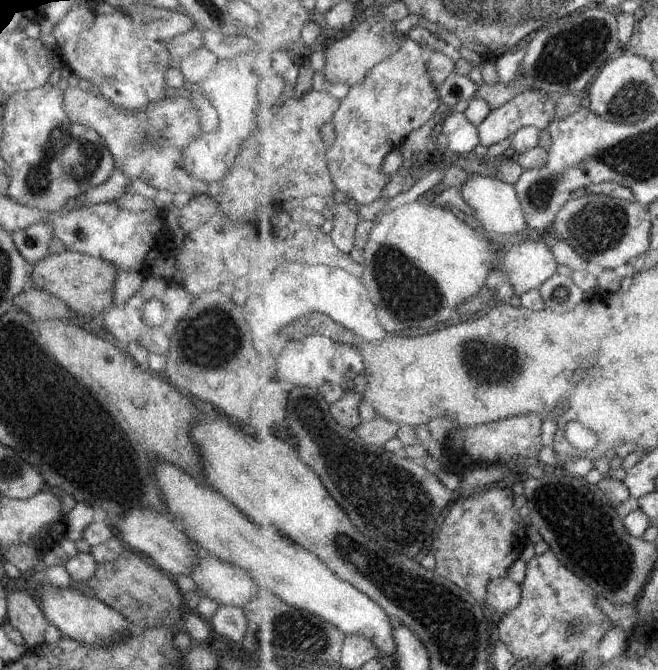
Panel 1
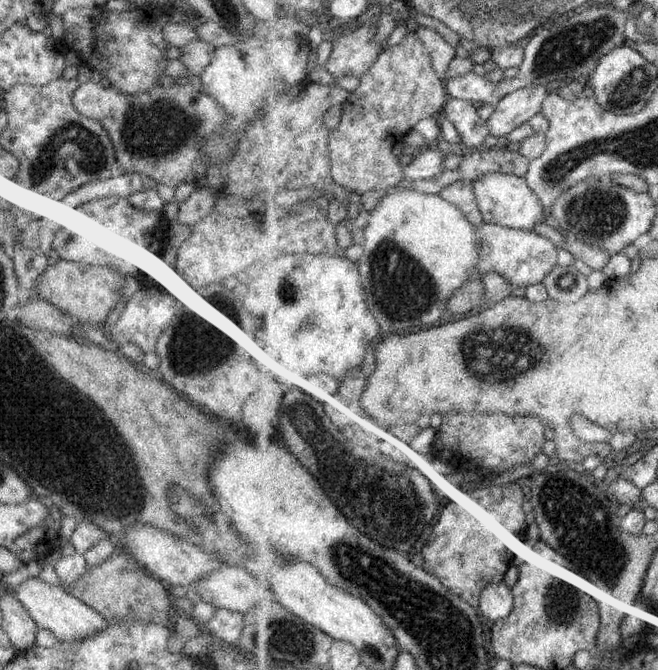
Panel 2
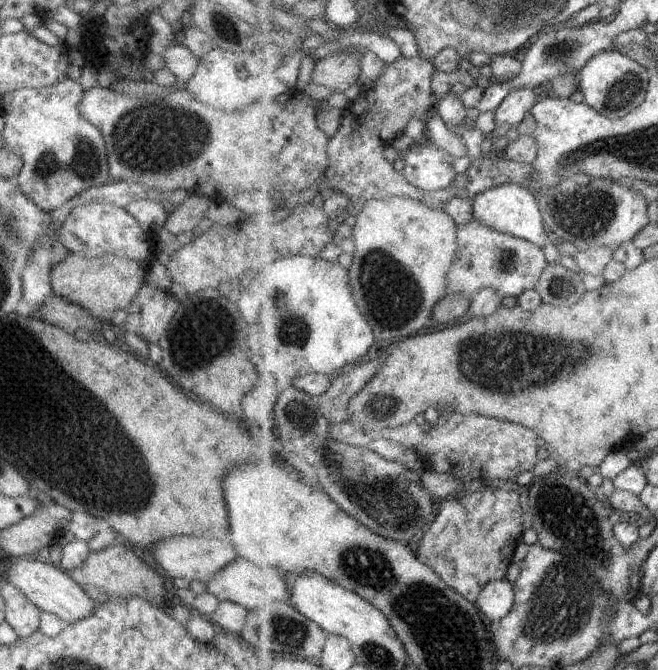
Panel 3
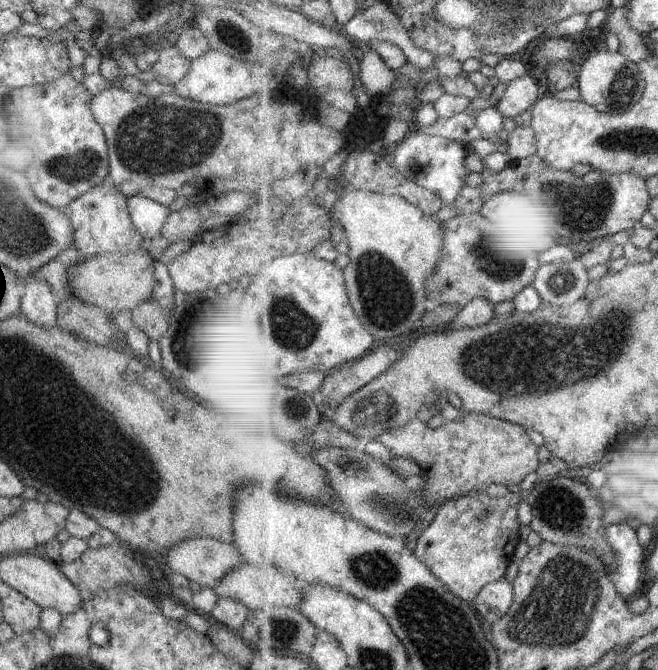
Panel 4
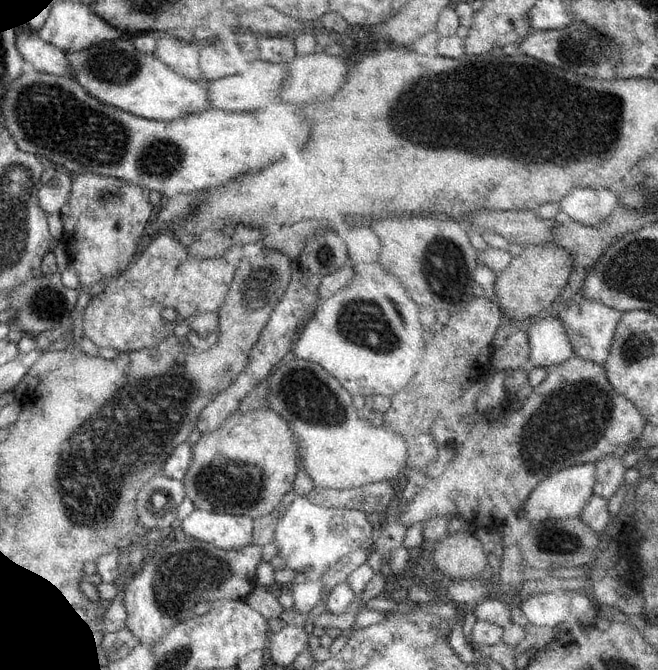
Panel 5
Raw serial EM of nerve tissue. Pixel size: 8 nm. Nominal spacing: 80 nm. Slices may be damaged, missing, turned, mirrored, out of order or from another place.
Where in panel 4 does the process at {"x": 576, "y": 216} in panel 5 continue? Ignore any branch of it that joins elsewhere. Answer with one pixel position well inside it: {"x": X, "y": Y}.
{"x": 37, "y": 304}

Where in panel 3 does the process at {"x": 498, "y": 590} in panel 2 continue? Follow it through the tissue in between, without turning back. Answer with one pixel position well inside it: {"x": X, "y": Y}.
{"x": 497, "y": 601}

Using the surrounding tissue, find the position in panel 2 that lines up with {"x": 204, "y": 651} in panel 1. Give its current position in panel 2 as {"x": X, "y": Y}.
{"x": 200, "y": 657}

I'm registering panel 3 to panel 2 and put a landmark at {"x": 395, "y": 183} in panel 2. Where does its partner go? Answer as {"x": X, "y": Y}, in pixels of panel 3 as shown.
{"x": 390, "y": 191}

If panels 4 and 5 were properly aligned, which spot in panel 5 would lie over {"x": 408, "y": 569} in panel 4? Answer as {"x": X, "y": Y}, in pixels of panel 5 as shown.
{"x": 142, "y": 173}

